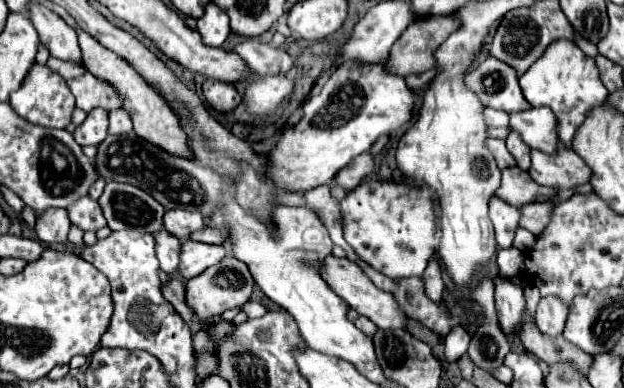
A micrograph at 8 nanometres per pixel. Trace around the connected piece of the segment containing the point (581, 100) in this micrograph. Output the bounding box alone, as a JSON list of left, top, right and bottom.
[520,40,608,148]

